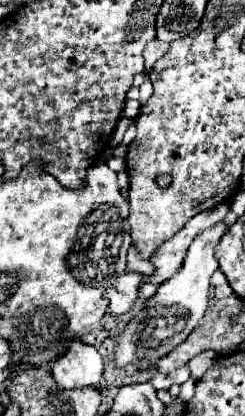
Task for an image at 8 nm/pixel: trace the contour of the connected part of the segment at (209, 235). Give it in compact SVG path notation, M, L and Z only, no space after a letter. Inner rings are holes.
M219 222L215 224L213 228L201 232L191 248L187 250L187 256L185 256L185 262L183 262L183 268L173 276L169 278L167 282L163 282L159 288L157 288L157 294L153 296L153 302L155 304L161 304L161 306L179 306L185 310L187 314L187 322L185 322L185 328L183 328L183 334L177 334L177 344L181 340L185 340L191 330L195 328L195 324L203 318L205 310L207 310L207 302L209 302L209 280L211 280L211 274L219 268L219 262L215 260L215 246L219 244L219 240L223 238L223 234L227 232L227 224L225 222Z

